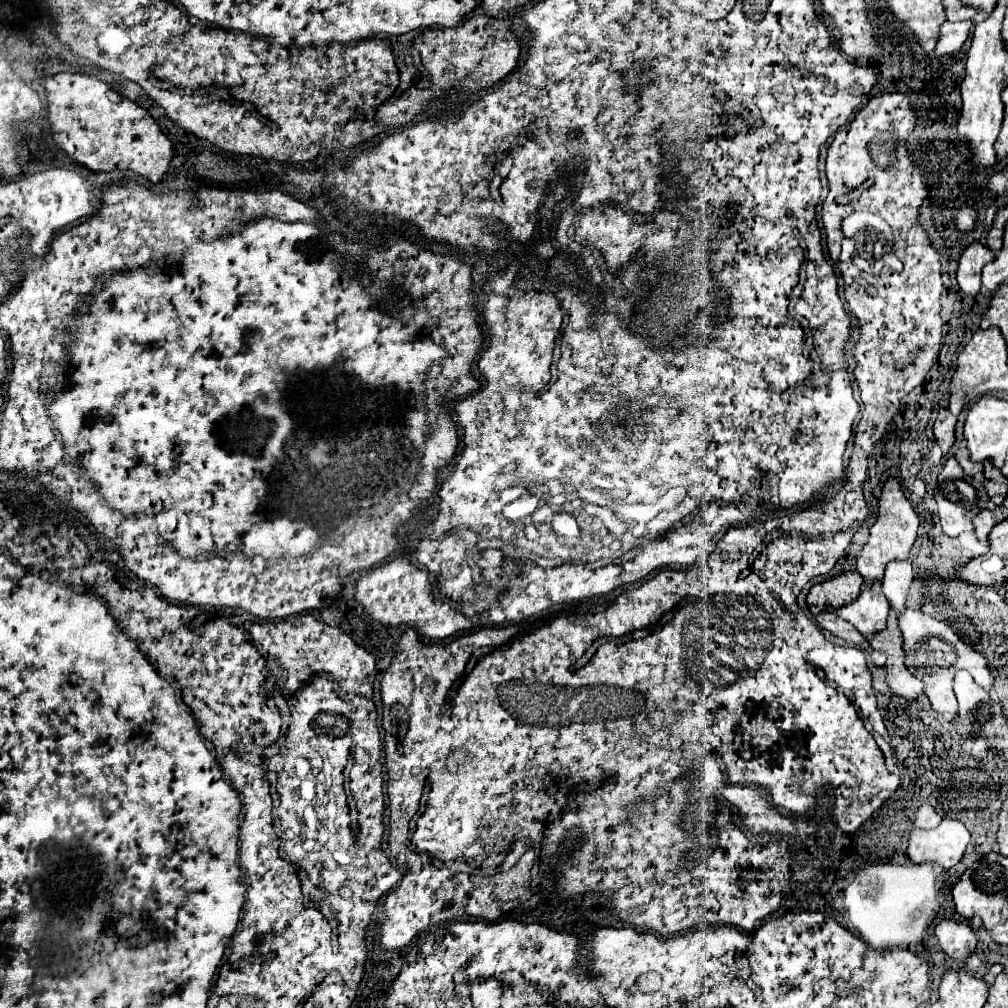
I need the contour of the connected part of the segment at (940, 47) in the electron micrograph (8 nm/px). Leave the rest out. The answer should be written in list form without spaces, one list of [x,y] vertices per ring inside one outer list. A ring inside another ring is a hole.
[[[946,20],[940,28],[938,42],[936,42],[936,48],[930,54],[930,58],[942,56],[942,54],[952,54],[952,52],[960,50],[970,34],[970,28],[972,28],[970,20],[966,20],[966,22],[948,22]]]

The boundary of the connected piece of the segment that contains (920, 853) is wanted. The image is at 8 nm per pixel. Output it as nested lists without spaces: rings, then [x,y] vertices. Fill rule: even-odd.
[[[942,820],[934,830],[912,830],[908,842],[908,858],[914,864],[938,862],[942,868],[950,870],[960,862],[968,842],[970,832],[962,822]]]

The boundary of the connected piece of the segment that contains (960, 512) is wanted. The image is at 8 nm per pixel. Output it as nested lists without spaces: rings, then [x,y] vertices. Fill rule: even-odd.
[[[958,470],[958,478],[942,472],[934,488],[934,496],[938,502],[938,516],[942,530],[948,536],[958,536],[962,532],[974,530],[972,516],[984,508],[992,508],[980,478],[966,478],[962,470]],[[952,492],[960,494],[958,502],[948,500]]]

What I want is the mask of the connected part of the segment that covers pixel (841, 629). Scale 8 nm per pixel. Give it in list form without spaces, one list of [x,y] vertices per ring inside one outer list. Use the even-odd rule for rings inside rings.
[[[822,612],[820,616],[816,616],[816,622],[820,624],[820,628],[828,630],[832,636],[842,638],[842,640],[846,640],[848,644],[854,644],[856,648],[860,648],[860,650],[864,650],[864,652],[868,652],[868,654],[872,652],[868,640],[866,640],[862,634],[858,634],[848,622],[840,620],[840,618],[834,616],[832,612]]]

